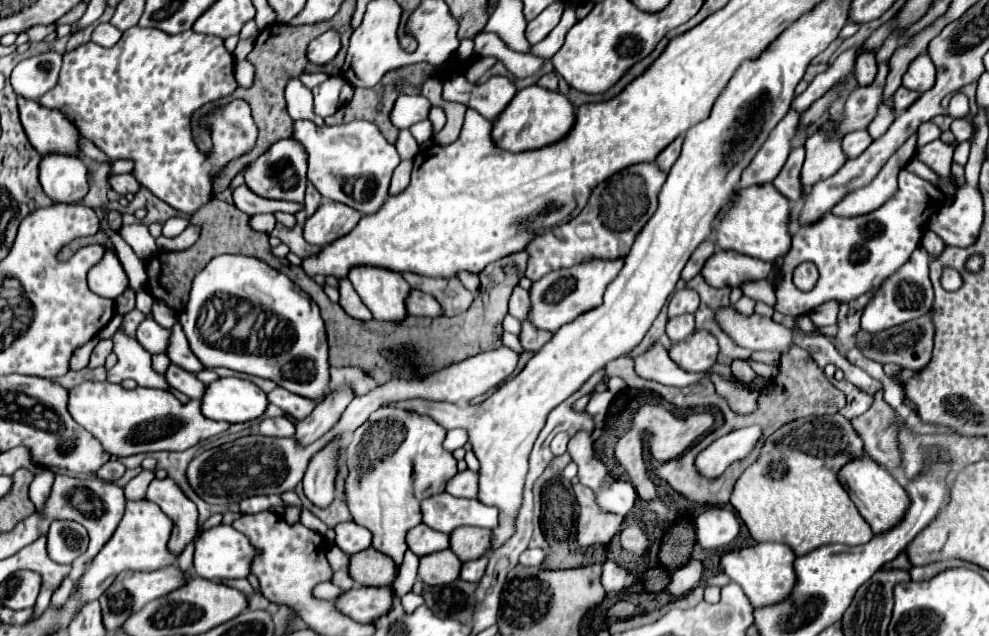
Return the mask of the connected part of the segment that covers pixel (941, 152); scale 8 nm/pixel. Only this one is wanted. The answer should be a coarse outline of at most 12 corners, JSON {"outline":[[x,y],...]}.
{"outline":[[935,139],[917,147],[915,157],[939,173],[951,175],[953,145]]}

